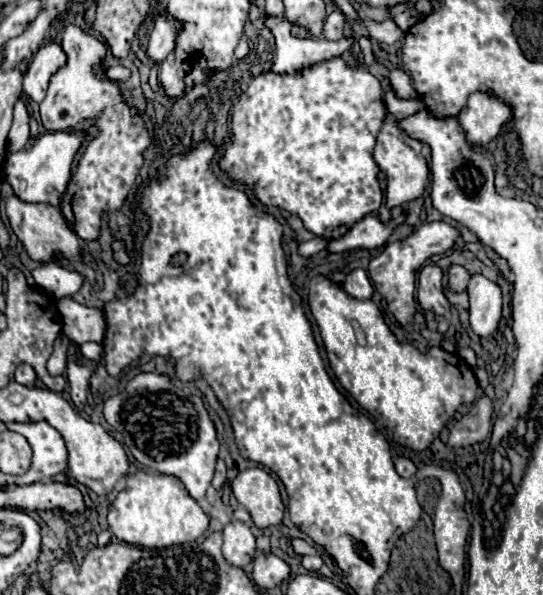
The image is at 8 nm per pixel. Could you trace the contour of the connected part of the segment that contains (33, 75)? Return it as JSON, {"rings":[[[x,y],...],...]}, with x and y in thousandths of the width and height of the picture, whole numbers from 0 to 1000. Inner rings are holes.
{"rings":[[[85,69],[63,92],[48,129],[44,129],[44,156],[74,173],[81,166],[81,156],[88,153],[88,136],[96,133],[96,123],[103,123],[103,116],[114,116],[122,109],[125,96],[118,89],[118,82],[110,82],[107,69]]]}

